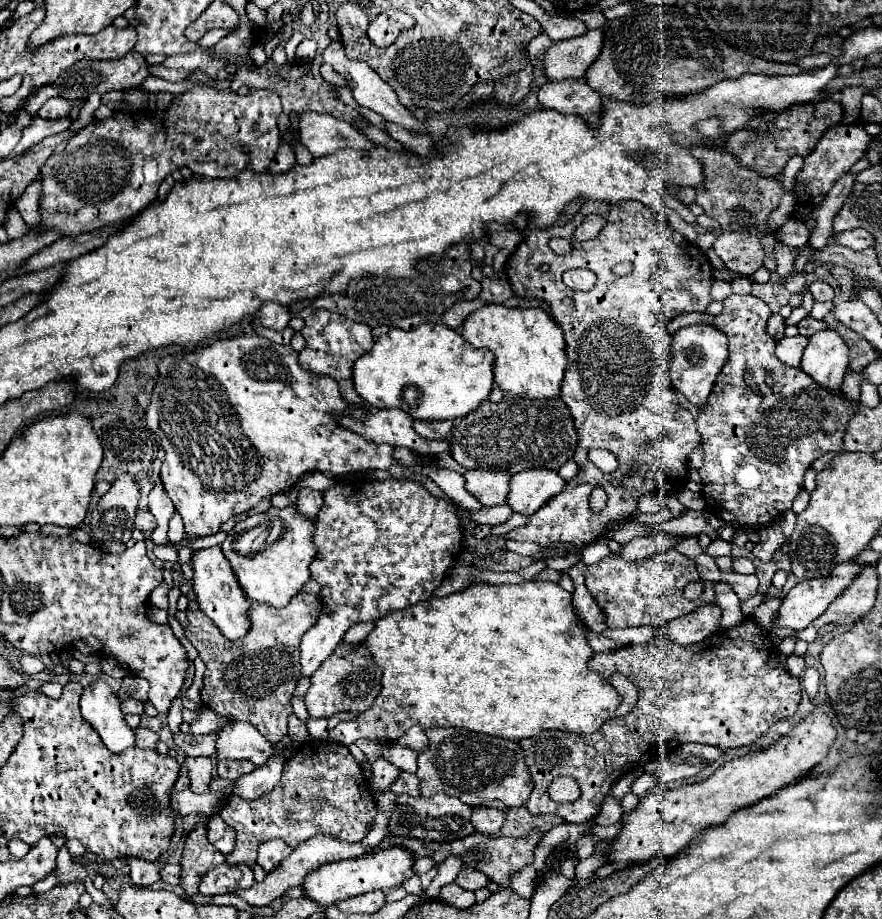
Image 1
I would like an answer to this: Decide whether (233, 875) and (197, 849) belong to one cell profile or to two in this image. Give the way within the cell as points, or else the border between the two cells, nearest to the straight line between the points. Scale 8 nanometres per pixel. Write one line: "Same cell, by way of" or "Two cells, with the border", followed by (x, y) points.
Two cells, with the border (200, 893), (199, 884), (201, 883), (203, 876), (205, 876), (207, 872), (213, 870), (213, 868), (216, 868), (219, 864), (222, 864), (226, 861)

